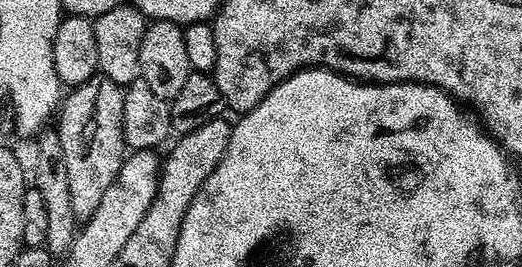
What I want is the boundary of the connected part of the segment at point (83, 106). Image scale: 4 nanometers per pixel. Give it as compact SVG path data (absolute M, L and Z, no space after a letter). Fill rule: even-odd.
M96 75L84 83L73 86L60 102L60 108L56 114L57 121L56 132L60 139L60 147L64 147L64 164L68 167L68 191L71 192L72 211L79 222L84 223L104 199L104 191L112 187L123 159L128 156L124 139L123 86L101 75Z

